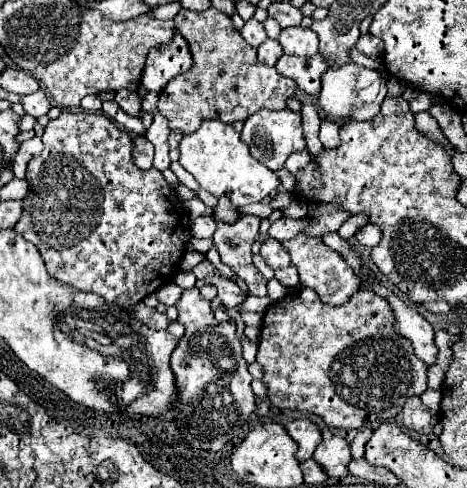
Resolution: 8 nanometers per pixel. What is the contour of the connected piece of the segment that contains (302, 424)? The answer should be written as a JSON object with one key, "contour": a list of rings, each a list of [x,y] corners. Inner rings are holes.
{"contour":[[[297,418],[293,422],[287,422],[285,424],[289,436],[299,444],[299,450],[297,450],[297,460],[303,462],[307,458],[313,456],[317,444],[321,442],[321,432],[319,428],[311,422],[311,420],[303,420],[303,418]]]}

